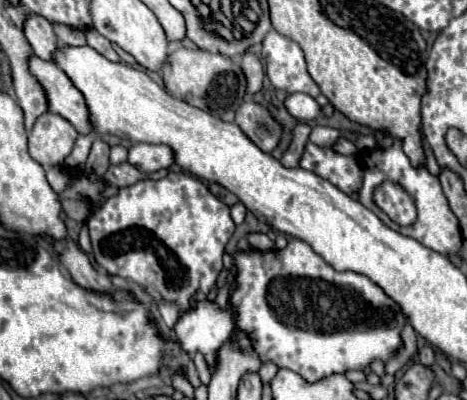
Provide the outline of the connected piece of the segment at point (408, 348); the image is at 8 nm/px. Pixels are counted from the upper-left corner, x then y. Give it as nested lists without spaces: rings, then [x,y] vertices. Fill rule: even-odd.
[[[405,323],[403,331],[401,331],[401,341],[403,341],[403,345],[389,357],[389,361],[385,361],[385,375],[395,375],[399,369],[403,369],[407,363],[411,363],[413,355],[417,353],[415,329],[409,323]]]

